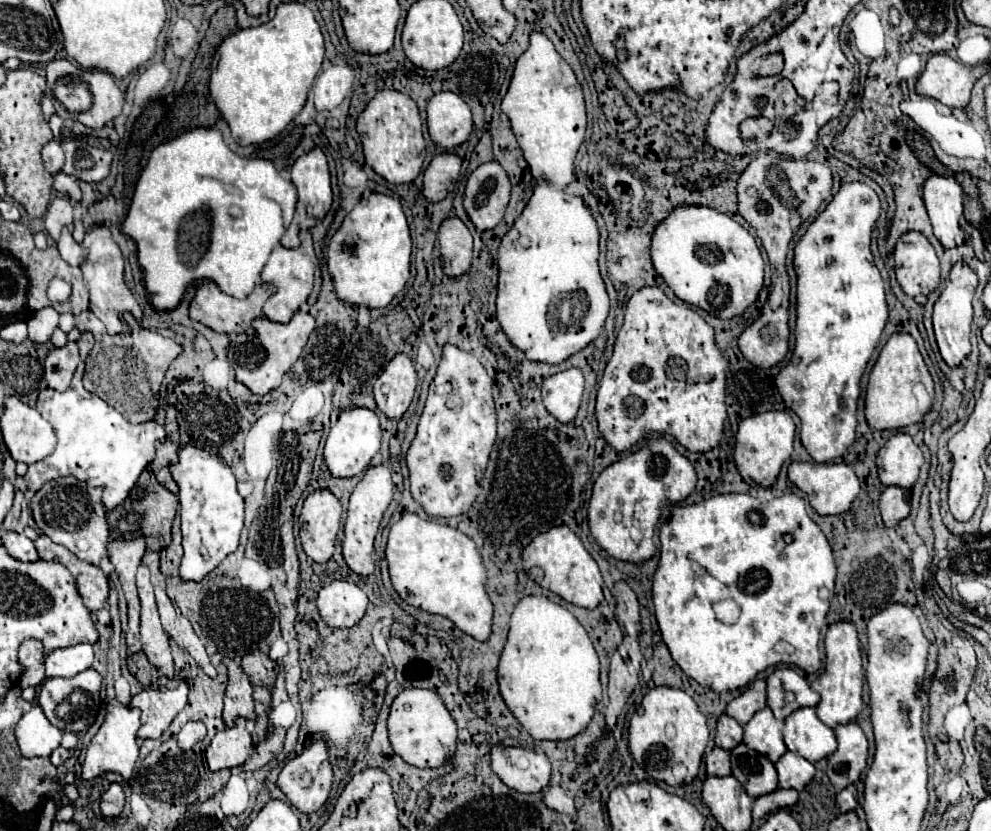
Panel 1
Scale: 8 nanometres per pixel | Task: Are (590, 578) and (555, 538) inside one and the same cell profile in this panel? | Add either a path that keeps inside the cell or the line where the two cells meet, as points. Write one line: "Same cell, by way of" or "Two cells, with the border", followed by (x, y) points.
Same cell, by way of (588, 573), (571, 554)

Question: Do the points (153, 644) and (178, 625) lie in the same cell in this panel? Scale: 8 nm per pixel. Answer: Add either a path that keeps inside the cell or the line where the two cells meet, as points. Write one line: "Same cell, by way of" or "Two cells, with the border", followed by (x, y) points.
Two cells, with the border (142, 563), (151, 572), (151, 583), (155, 592), (155, 601), (160, 620), (173, 644)

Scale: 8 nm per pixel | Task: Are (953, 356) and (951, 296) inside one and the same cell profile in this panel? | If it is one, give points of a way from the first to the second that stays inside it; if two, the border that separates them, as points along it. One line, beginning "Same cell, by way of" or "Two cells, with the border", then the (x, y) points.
Same cell, by way of (956, 344)

